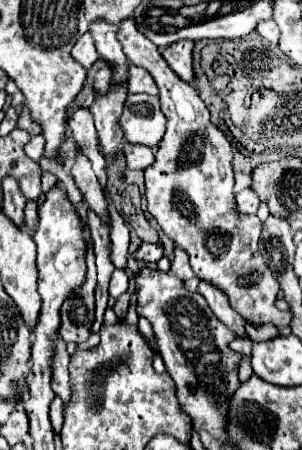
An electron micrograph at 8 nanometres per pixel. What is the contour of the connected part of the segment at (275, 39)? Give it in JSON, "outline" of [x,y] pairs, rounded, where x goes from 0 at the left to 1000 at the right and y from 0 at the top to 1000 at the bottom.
{"outline":[[[904,44],[864,49],[864,53],[851,58],[851,71],[858,71],[877,89],[891,89],[891,93],[904,93],[904,98],[924,98],[924,67],[917,67],[917,53],[911,53]]]}

